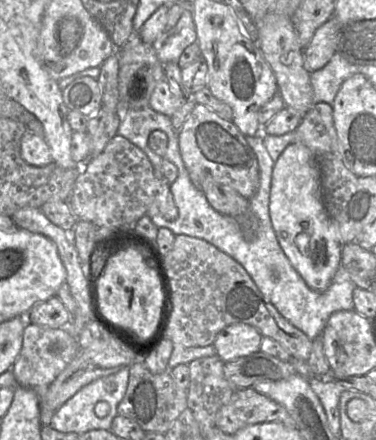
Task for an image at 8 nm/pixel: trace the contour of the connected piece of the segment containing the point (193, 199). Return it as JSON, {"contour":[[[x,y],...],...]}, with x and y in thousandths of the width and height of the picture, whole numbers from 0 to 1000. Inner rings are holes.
{"contour":[[[396,243],[340,248],[319,275],[311,305],[372,336],[410,380],[415,443],[388,489],[412,514],[444,518],[465,536],[495,534],[545,545],[628,591],[678,641],[702,682],[729,693],[753,720],[830,775],[854,761],[886,711],[941,705],[939,664],[949,652],[907,600],[875,652],[856,664],[838,661],[816,648],[747,564],[715,486],[731,368],[705,334],[697,305],[654,309],[689,377],[689,423],[681,441],[662,455],[662,491],[654,498],[625,498],[577,482],[561,470],[540,434],[511,416],[481,357],[473,298],[457,286],[455,266]],[[415,295],[441,302],[447,314],[434,355],[418,352],[394,330],[396,307]]]}

